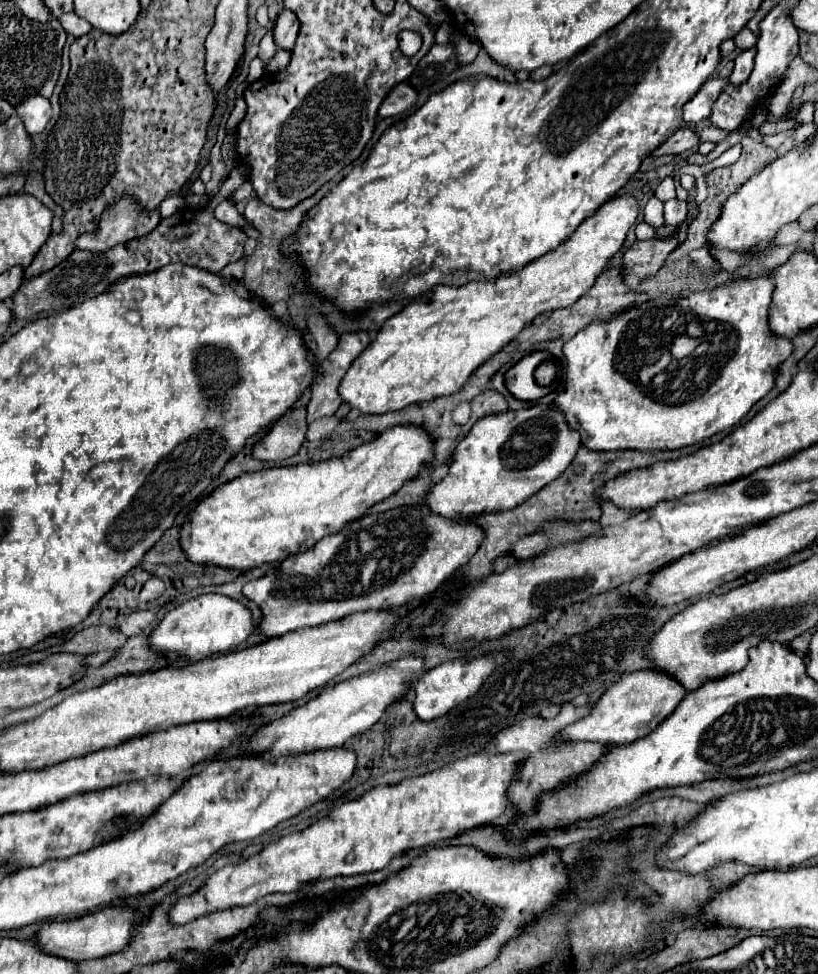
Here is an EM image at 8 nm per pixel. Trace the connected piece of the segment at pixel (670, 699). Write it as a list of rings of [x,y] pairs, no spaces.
[[[641,670],[625,674],[617,684],[613,684],[607,692],[599,696],[591,704],[591,710],[587,716],[577,720],[575,724],[565,726],[559,732],[561,742],[599,742],[603,746],[611,744],[631,744],[637,738],[647,736],[655,726],[659,726],[683,700],[685,690],[669,678],[667,674],[661,674],[657,670]]]

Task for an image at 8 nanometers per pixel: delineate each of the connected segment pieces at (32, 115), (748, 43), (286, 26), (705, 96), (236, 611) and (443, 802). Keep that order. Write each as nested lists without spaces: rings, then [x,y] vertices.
[[[31,96],[27,98],[27,102],[21,102],[19,106],[15,106],[15,112],[19,114],[25,130],[33,136],[45,130],[51,118],[51,104],[43,96]]]
[[[743,28],[737,36],[735,36],[735,44],[741,48],[741,50],[747,50],[756,45],[757,37],[749,28]]]
[[[283,10],[279,14],[279,18],[275,20],[275,28],[273,28],[273,38],[275,38],[275,44],[283,50],[293,50],[295,46],[295,40],[297,40],[297,34],[299,34],[299,20],[289,12],[289,10]]]
[[[723,78],[707,80],[701,86],[701,90],[683,106],[683,120],[689,124],[697,124],[697,122],[705,120],[711,114],[711,108],[713,108],[715,100],[719,98],[719,94],[727,82],[729,80],[723,80]]]
[[[203,594],[167,612],[163,622],[149,636],[149,642],[151,648],[161,654],[175,652],[187,658],[189,662],[195,662],[243,648],[251,632],[253,632],[253,616],[243,604],[221,594]]]
[[[481,752],[459,758],[423,776],[405,778],[391,786],[375,786],[357,800],[349,800],[331,810],[305,830],[283,836],[265,846],[259,854],[213,872],[195,894],[179,898],[171,906],[169,918],[173,924],[187,924],[213,912],[253,904],[273,892],[295,892],[299,884],[375,872],[403,854],[403,850],[427,846],[483,824],[493,824],[507,812],[509,784],[517,778],[515,774],[527,758],[527,752]]]

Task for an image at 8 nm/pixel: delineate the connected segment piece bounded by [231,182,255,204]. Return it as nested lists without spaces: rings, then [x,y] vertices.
[[[243,182],[235,192],[233,192],[233,196],[231,196],[231,202],[233,204],[237,204],[237,202],[241,202],[241,200],[245,200],[245,198],[253,197],[255,193],[251,190],[250,182]]]

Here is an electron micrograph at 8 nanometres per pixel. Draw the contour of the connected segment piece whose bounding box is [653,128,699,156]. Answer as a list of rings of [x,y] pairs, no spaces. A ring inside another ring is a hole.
[[[679,128],[673,136],[669,136],[655,152],[653,156],[663,156],[663,154],[681,154],[685,150],[691,150],[699,144],[699,136],[691,128]]]

